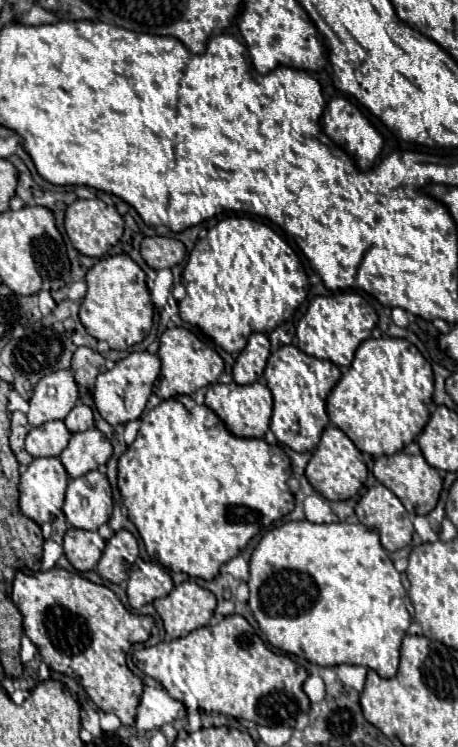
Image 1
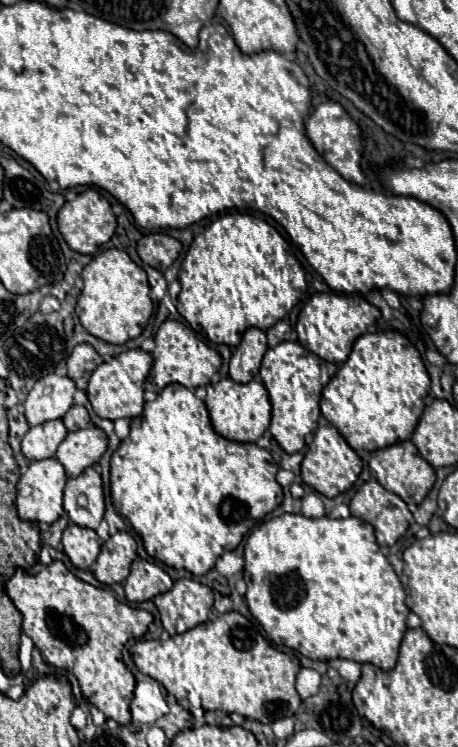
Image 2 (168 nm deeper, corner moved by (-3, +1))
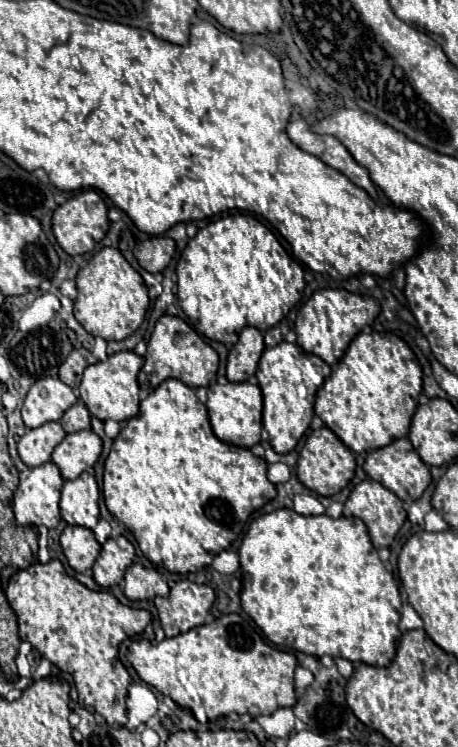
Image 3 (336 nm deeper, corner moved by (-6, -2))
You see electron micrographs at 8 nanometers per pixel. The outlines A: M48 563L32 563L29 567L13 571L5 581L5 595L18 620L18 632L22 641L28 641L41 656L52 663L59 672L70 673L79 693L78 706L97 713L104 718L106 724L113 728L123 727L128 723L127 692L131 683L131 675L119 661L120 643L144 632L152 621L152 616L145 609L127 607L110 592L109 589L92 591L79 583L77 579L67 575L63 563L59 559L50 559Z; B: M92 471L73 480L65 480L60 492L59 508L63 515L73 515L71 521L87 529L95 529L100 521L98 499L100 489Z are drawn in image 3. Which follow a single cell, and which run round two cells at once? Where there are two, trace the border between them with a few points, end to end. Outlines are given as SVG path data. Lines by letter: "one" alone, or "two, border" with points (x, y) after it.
A: one
B: one

